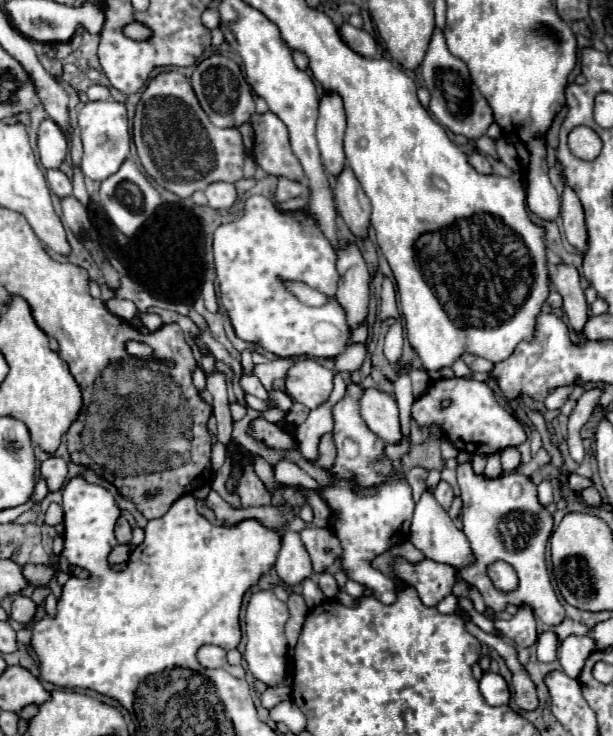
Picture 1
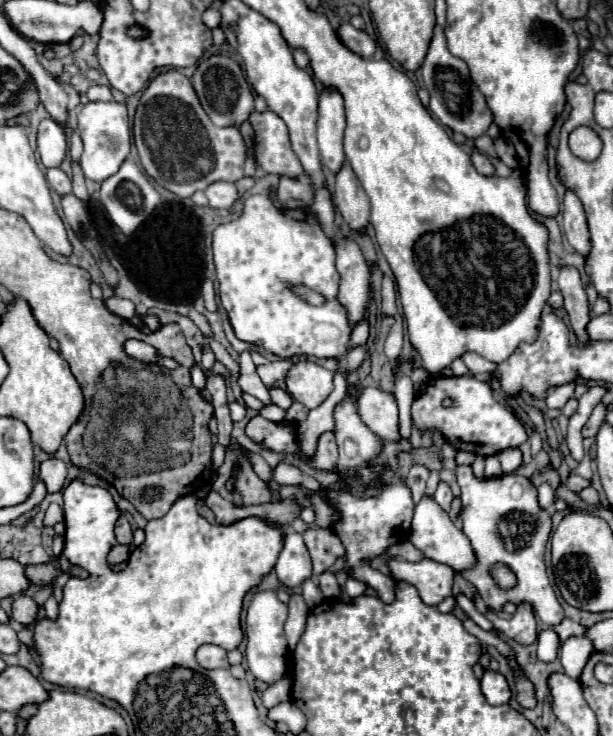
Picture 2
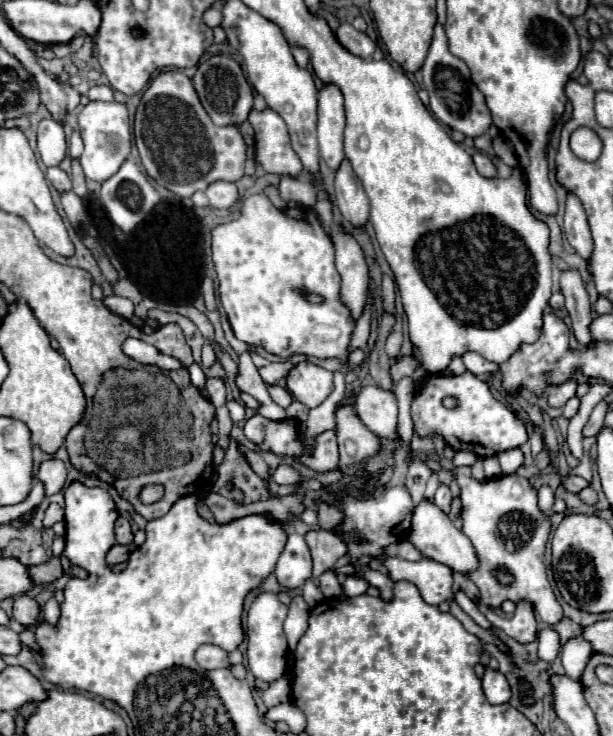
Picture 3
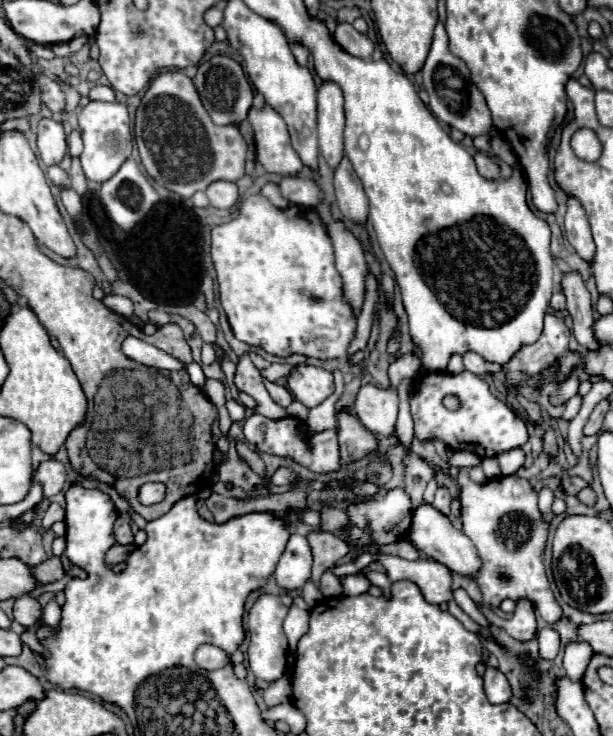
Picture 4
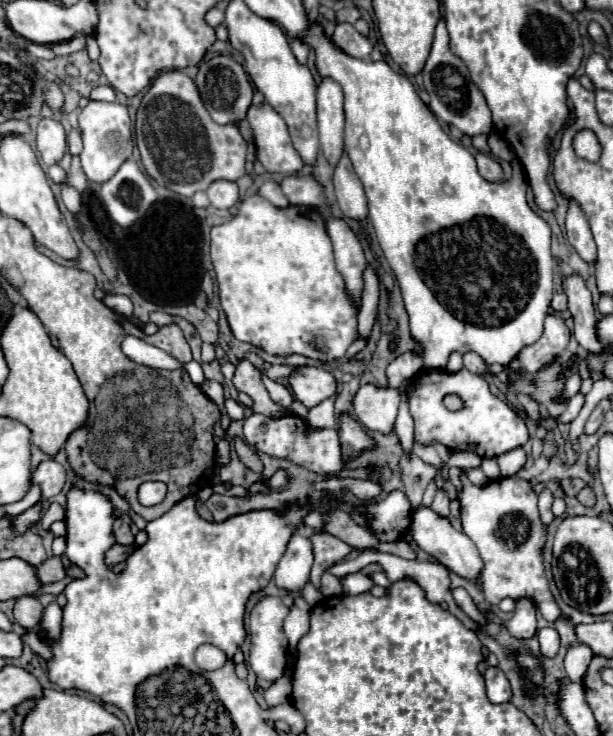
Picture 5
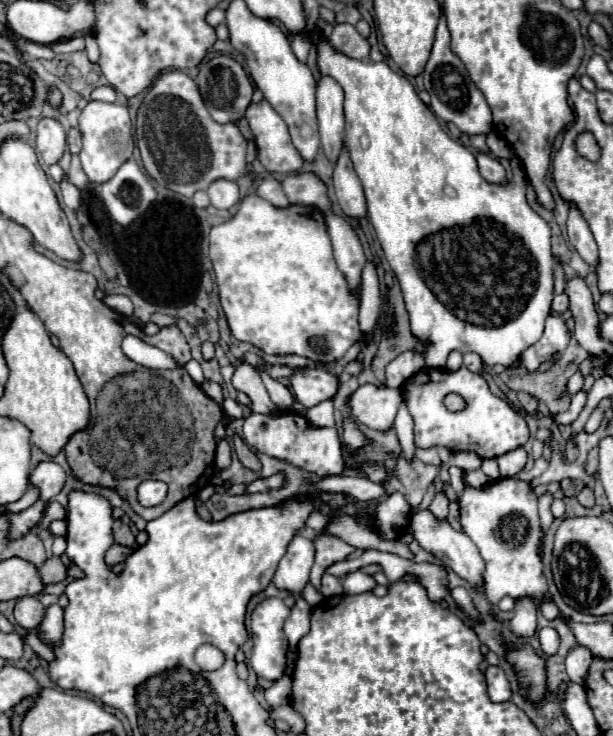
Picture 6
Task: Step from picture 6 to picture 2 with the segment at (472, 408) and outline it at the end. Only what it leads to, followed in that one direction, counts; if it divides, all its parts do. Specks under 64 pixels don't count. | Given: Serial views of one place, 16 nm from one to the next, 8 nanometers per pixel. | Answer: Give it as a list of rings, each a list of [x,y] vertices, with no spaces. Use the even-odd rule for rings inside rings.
[[[472,374],[428,378],[422,394],[412,402],[412,418],[420,434],[438,432],[456,450],[470,450],[478,456],[494,456],[502,450],[518,448],[528,440],[524,424],[492,396],[486,382],[476,380]],[[448,396],[454,398],[452,408],[442,406],[442,400]]]

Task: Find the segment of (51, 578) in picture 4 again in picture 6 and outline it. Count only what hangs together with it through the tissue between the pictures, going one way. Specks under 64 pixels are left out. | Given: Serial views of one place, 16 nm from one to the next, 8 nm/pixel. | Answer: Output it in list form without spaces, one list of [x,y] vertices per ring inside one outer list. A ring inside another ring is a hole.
[[[56,556],[48,558],[38,570],[40,570],[40,574],[42,574],[44,584],[62,582],[62,580],[66,580],[66,576],[68,576],[68,574],[66,574],[66,568],[64,568],[64,564],[62,564],[62,560],[56,558]]]

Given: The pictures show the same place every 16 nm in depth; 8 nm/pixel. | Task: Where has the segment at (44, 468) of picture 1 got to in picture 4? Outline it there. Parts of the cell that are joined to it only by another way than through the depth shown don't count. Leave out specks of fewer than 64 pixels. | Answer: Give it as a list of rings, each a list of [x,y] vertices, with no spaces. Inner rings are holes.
[[[48,460],[48,462],[42,462],[38,466],[38,470],[34,472],[34,482],[38,482],[42,486],[42,492],[44,492],[44,498],[50,498],[58,492],[62,492],[62,486],[66,482],[66,470],[60,462],[56,460]]]

